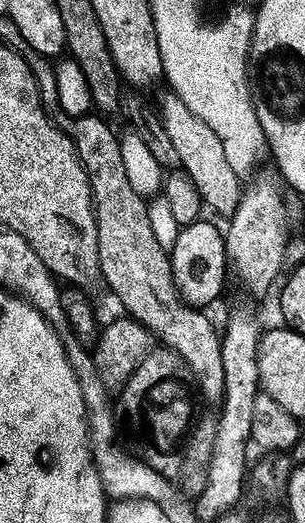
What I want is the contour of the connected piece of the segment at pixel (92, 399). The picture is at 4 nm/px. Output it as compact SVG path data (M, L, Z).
M92 367L77 368L76 378L78 387L82 387L82 399L88 416L88 439L92 446L92 459L96 463L96 470L100 473L100 482L104 488L105 498L112 501L155 501L164 503L171 495L172 489L168 481L147 461L140 460L127 448L124 449L116 442L116 429L118 433L118 413L114 408L113 398L106 387L102 385L101 376Z

